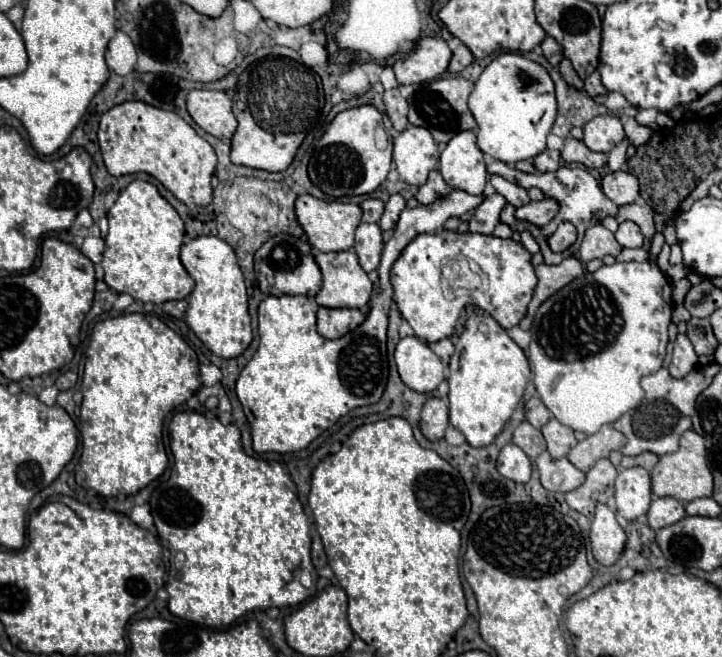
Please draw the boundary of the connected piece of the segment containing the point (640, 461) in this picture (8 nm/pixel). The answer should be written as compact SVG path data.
M641 453L641 455L633 457L633 465L639 465L639 467L643 467L647 471L651 471L657 465L657 461L659 461L659 457L655 453Z

